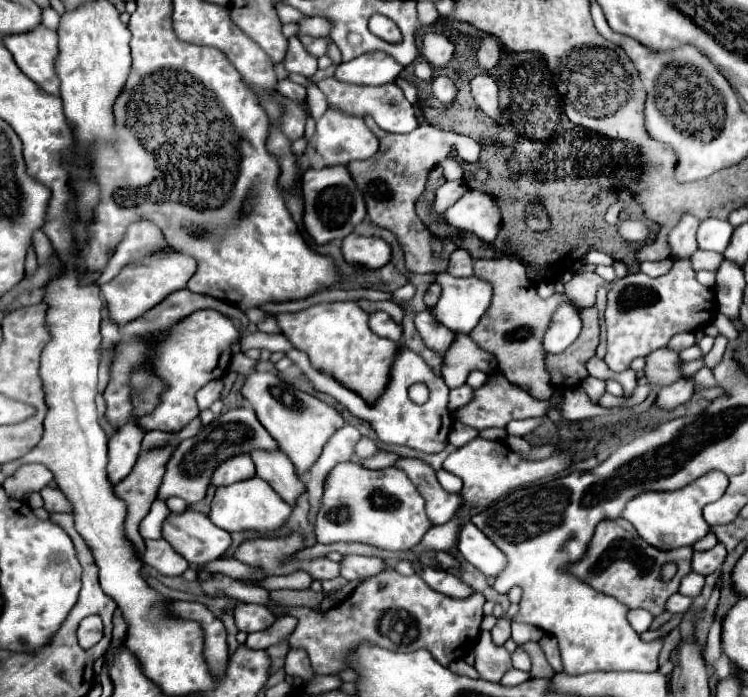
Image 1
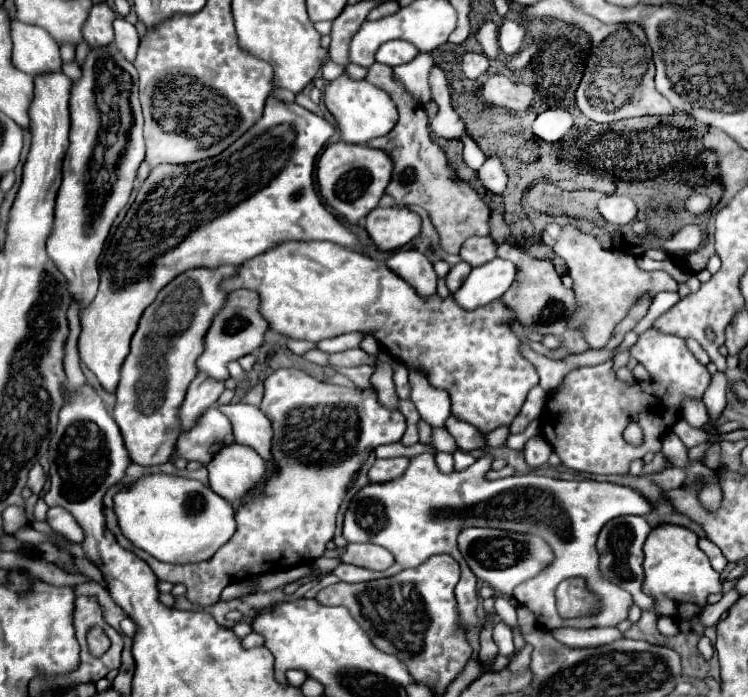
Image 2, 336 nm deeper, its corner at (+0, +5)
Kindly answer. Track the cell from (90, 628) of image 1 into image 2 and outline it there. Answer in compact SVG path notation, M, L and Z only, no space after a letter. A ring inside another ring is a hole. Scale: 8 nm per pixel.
M90 628L88 648L90 648L92 656L102 656L102 652L106 652L106 648L110 648L110 640L102 628Z

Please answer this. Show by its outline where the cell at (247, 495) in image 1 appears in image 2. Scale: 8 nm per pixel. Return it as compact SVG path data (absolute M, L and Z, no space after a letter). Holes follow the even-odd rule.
M236 442L220 448L206 468L210 472L210 488L218 496L222 496L226 502L244 500L250 494L250 490L254 490L254 486L260 484L260 480L266 474L266 462L250 446L242 446Z

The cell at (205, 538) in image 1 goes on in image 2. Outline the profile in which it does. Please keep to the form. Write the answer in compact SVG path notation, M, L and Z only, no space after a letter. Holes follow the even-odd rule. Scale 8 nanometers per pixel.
M168 474L140 478L130 490L118 492L114 496L114 512L124 536L128 536L136 548L170 564L208 560L236 530L234 510L224 498L216 496L198 480Z

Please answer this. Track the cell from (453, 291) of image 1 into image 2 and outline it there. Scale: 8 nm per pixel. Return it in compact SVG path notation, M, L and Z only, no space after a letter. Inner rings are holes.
M494 258L478 268L472 268L470 276L452 296L456 304L460 304L460 308L476 310L498 300L510 288L514 276L516 276L516 266L512 262Z

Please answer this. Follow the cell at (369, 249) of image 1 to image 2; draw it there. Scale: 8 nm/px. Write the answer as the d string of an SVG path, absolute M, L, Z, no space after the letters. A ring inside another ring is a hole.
M374 208L364 224L378 250L390 252L408 244L420 232L420 216L408 208Z

